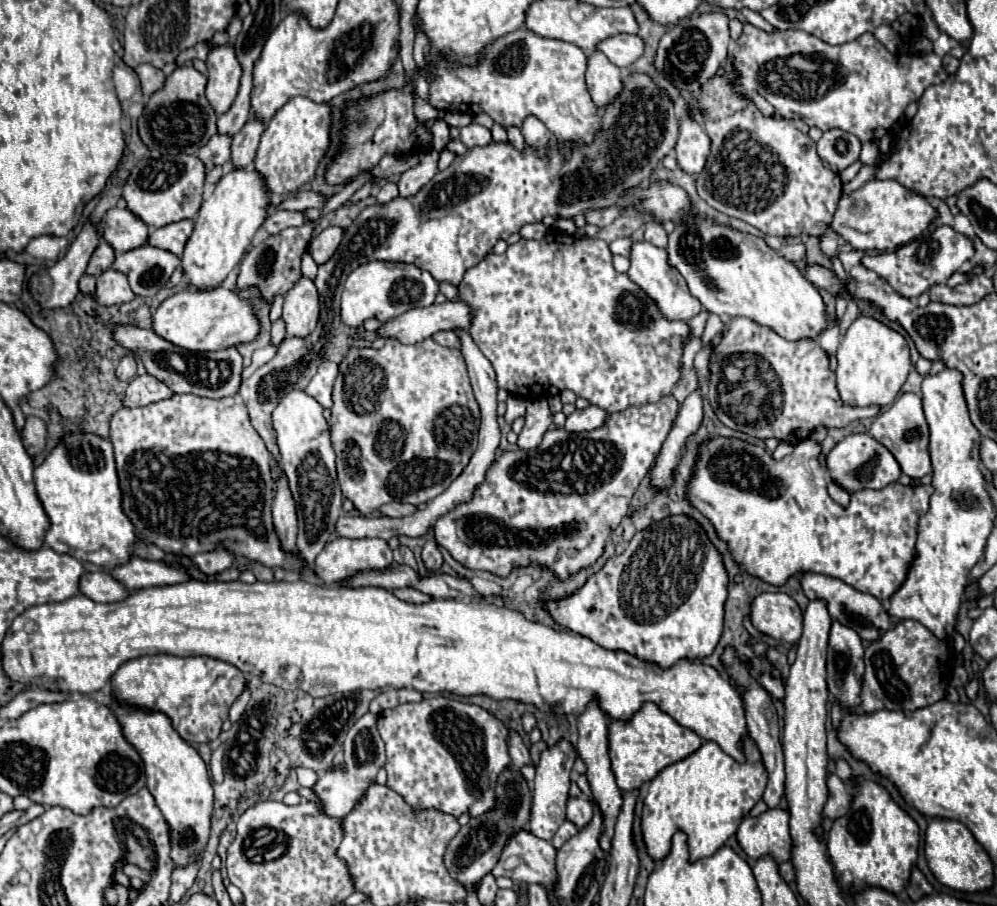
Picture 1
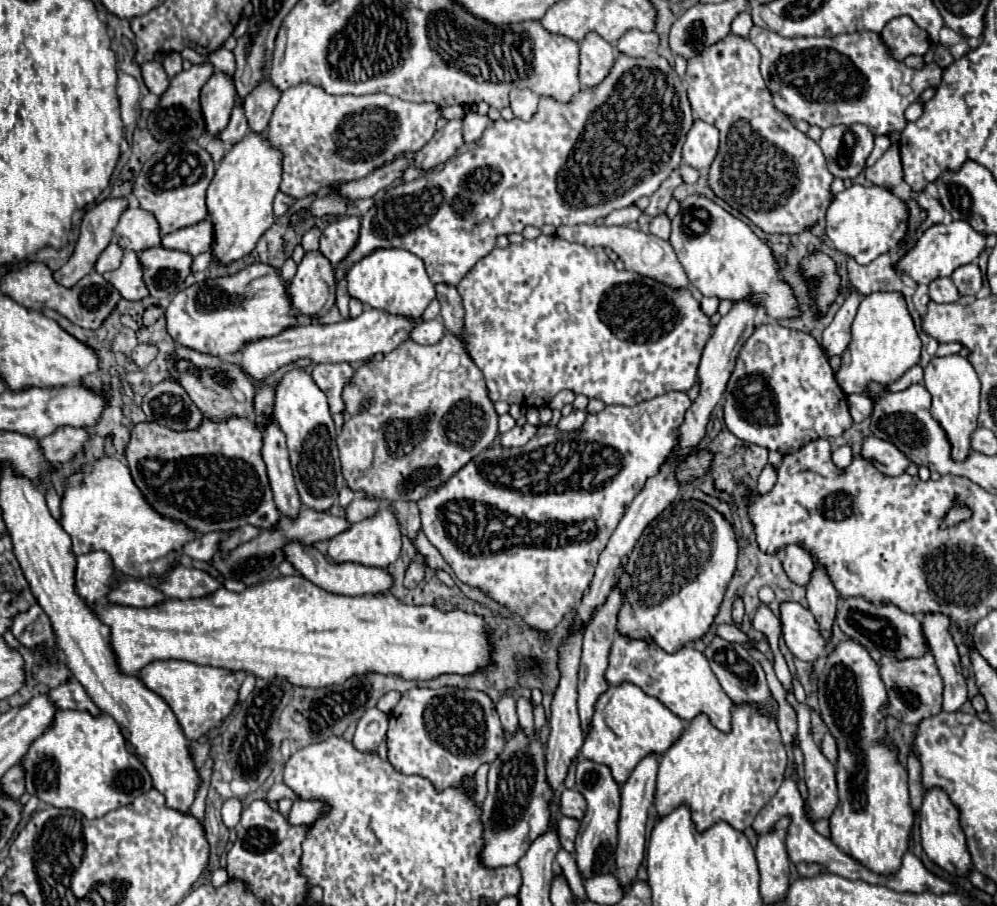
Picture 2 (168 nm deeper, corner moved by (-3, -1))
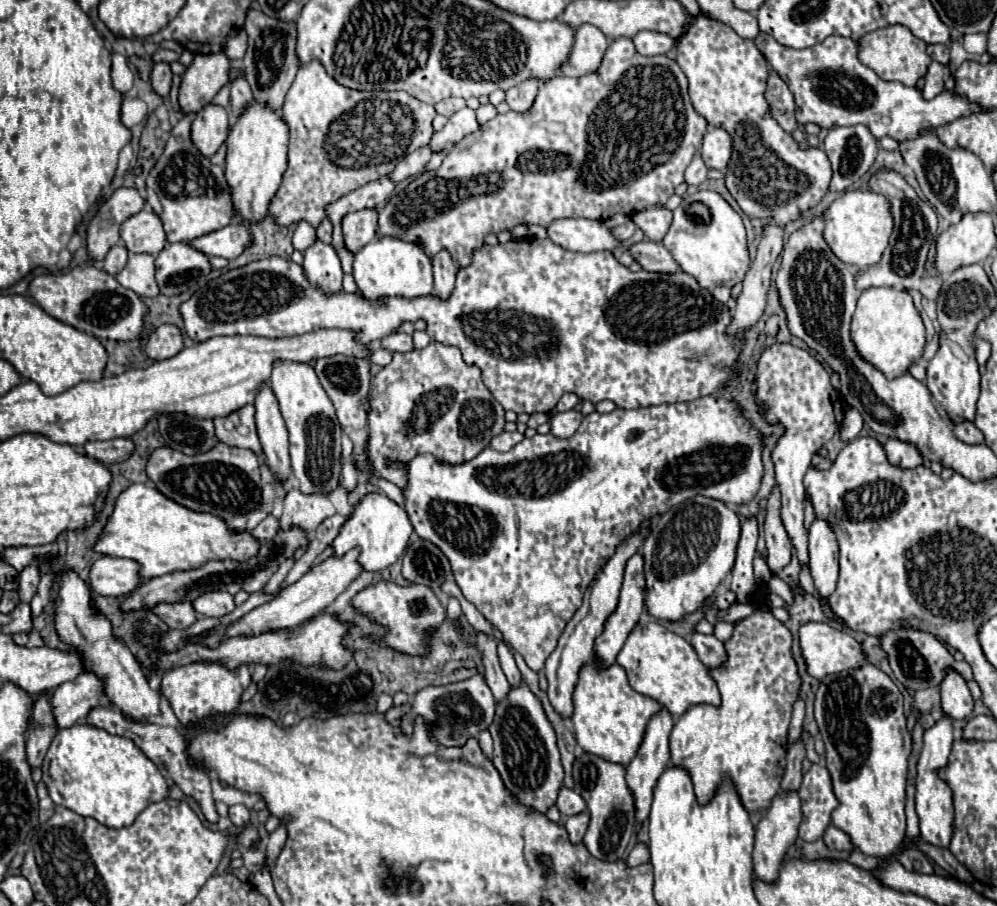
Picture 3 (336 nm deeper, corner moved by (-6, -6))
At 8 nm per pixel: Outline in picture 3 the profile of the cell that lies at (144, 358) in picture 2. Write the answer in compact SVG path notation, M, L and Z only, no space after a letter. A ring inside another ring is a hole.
M160 325L146 343L146 355L154 361L174 357L184 347L184 337L174 325Z

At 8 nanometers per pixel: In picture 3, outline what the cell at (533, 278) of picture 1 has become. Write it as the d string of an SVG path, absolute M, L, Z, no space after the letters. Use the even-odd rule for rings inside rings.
M534 237L496 247L484 245L474 253L470 267L458 269L456 287L448 301L428 295L416 299L390 297L374 303L344 291L324 295L306 281L300 265L280 257L268 257L222 273L206 291L196 291L184 301L180 315L184 319L186 337L196 343L216 335L292 337L324 327L352 329L358 333L358 341L372 343L390 335L402 321L414 323L422 317L428 323L426 333L430 337L444 345L458 347L468 365L480 367L484 385L504 409L528 415L550 413L566 391L590 403L610 399L622 409L694 401L716 393L720 381L732 375L738 361L738 339L724 335L730 323L728 307L714 299L712 309L712 293L702 289L692 275L682 271L674 275L632 273L622 267L610 251L564 251L564 247L556 247L550 239Z

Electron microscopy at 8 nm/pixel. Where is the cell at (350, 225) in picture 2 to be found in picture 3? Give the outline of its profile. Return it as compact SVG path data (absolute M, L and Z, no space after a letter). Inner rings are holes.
M362 209L356 213L350 213L342 221L344 231L344 245L354 255L364 245L368 245L376 237L378 227L378 215L374 209Z

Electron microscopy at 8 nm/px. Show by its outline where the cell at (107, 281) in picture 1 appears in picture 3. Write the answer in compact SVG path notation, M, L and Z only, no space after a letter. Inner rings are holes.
M130 255L126 267L116 275L116 281L140 297L156 297L160 293L154 279L152 255Z

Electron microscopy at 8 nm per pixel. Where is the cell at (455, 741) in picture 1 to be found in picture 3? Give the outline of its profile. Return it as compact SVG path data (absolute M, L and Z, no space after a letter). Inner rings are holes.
M476 675L476 677L460 681L460 683L420 689L412 697L408 713L402 717L400 731L404 735L412 735L416 717L422 717L424 723L428 725L428 735L436 745L464 747L470 737L478 737L480 731L490 729L490 725L494 721L494 711L496 711L496 699L494 699L490 687L486 685L484 677Z

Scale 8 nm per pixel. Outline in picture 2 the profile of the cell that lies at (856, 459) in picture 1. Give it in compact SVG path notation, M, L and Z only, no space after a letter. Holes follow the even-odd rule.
M869 436L865 438L865 442L861 444L861 454L865 458L869 458L877 470L881 470L883 474L889 476L899 476L907 470L907 466L911 464L911 460L891 442L885 442L877 436Z

